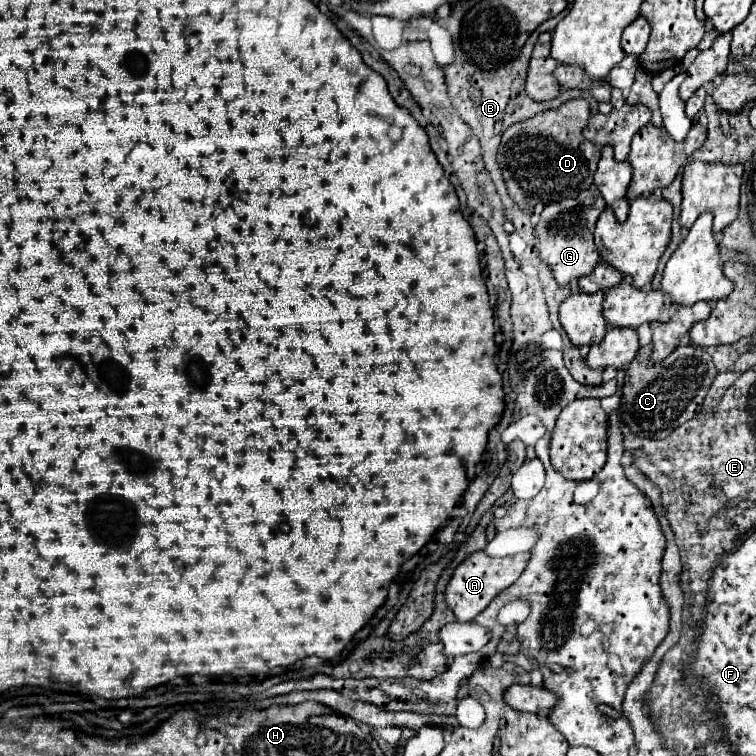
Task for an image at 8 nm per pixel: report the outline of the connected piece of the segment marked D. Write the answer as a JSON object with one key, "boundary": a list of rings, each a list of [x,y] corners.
{"boundary":[[[573,99],[569,103],[563,103],[559,109],[543,111],[527,121],[521,121],[517,125],[511,125],[503,135],[501,135],[501,145],[497,151],[497,163],[501,167],[509,197],[517,203],[519,209],[529,211],[537,203],[553,203],[567,197],[577,197],[581,191],[589,189],[593,185],[593,171],[599,163],[601,149],[595,143],[589,143],[583,139],[581,131],[585,123],[589,121],[589,105],[585,99]]]}

